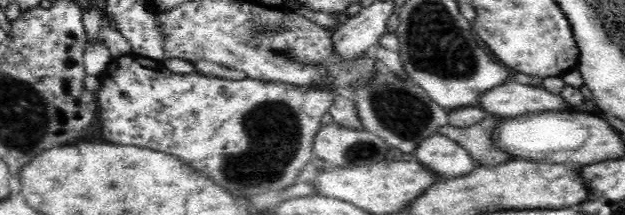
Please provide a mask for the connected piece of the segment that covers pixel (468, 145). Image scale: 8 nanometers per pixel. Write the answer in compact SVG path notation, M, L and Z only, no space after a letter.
M490 115L481 122L467 128L455 128L447 123L438 128L437 133L459 143L478 164L488 167L502 165L508 163L512 156L503 149L499 149L493 143L493 137L491 137L493 130L495 130L495 124L499 124L501 120L502 117Z

